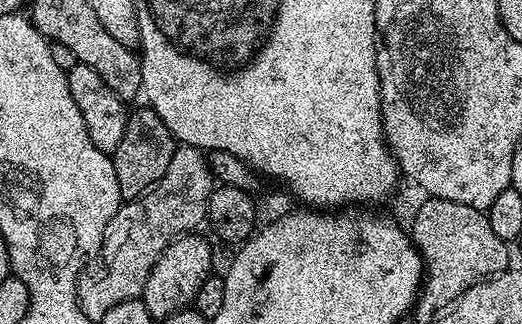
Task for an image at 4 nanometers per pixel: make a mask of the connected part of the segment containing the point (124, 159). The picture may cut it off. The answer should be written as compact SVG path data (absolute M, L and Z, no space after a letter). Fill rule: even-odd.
M146 105L132 110L127 117L125 134L121 136L121 145L113 153L117 169L117 189L121 189L124 201L138 199L146 191L151 190L161 177L165 177L165 169L169 169L169 161L173 161L173 153L177 140L171 130L157 117L157 113Z

